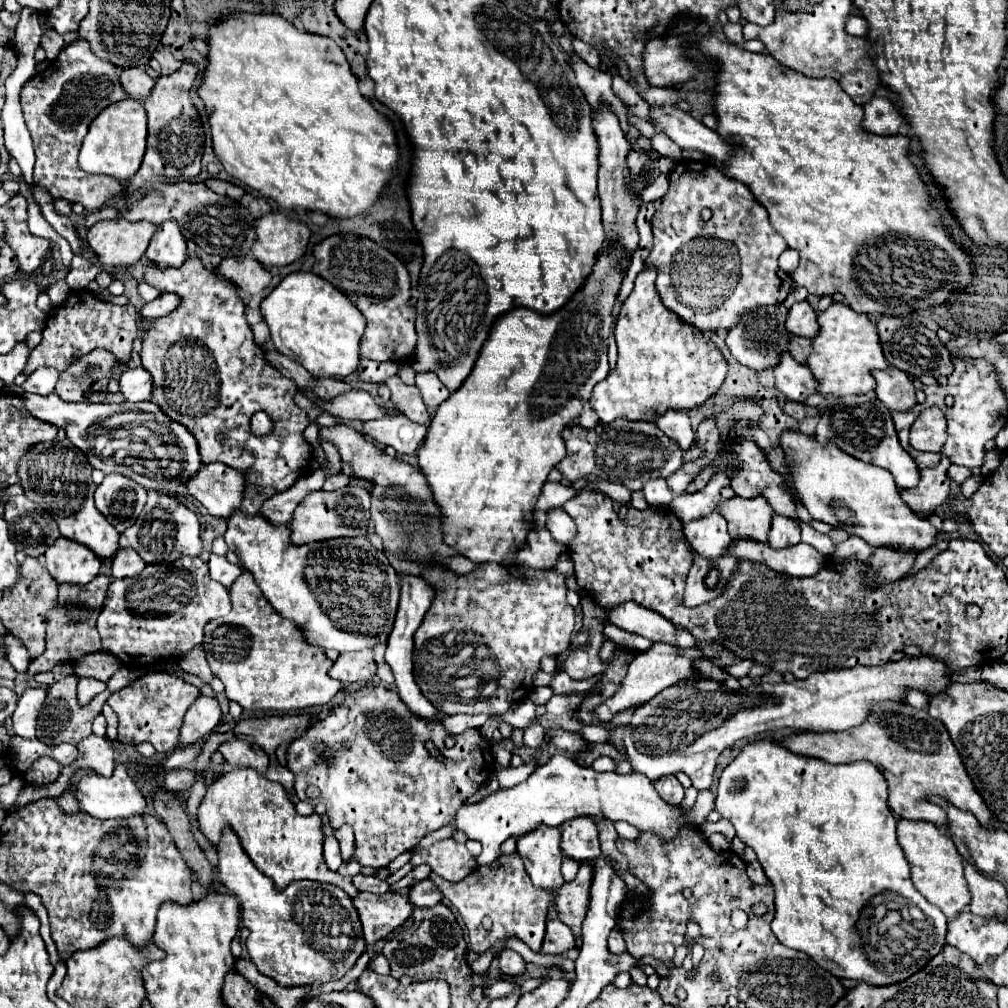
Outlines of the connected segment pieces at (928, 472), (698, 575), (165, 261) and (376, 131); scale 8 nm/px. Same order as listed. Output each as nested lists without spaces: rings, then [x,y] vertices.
[[[941,457],[939,465],[921,469],[921,481],[917,487],[901,491],[901,499],[909,505],[911,511],[929,517],[941,503],[949,499],[951,493],[951,481],[947,477],[949,465],[951,461],[947,461],[947,457]]]
[[[693,553],[693,559],[695,561],[687,575],[687,585],[685,585],[687,607],[699,607],[719,597],[723,593],[723,585],[729,581],[735,565],[739,563],[735,557],[729,555],[707,561]]]
[[[165,221],[151,237],[145,251],[147,261],[163,267],[179,267],[187,259],[187,245],[179,231],[177,221]]]
[[[235,15],[235,17],[223,17],[223,21],[209,23],[209,53],[207,53],[207,67],[203,69],[203,83],[199,85],[197,93],[205,103],[205,113],[209,115],[209,127],[211,127],[211,141],[213,151],[217,159],[223,163],[225,171],[239,179],[241,183],[249,185],[251,189],[257,189],[263,197],[269,197],[277,201],[285,209],[303,207],[303,209],[319,209],[333,217],[353,217],[359,213],[369,211],[375,201],[379,199],[381,191],[393,177],[393,169],[397,163],[397,143],[395,143],[395,131],[393,125],[373,109],[373,105],[359,93],[357,79],[349,69],[349,63],[341,51],[341,47],[329,39],[321,37],[309,31],[299,31],[295,25],[285,21],[281,15]]]

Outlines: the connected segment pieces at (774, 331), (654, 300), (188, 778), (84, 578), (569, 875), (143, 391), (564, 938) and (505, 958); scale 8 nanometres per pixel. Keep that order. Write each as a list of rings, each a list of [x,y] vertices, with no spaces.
[[[767,305],[767,307],[759,307],[757,311],[743,315],[741,321],[737,323],[737,327],[733,327],[725,339],[725,343],[731,349],[731,355],[745,367],[755,369],[755,371],[763,371],[763,369],[771,369],[777,361],[779,361],[779,353],[787,351],[787,339],[789,339],[789,331],[785,329],[785,317],[787,317],[787,307],[781,305]]]
[[[643,269],[637,275],[635,287],[617,317],[615,341],[619,357],[615,369],[595,387],[593,399],[589,401],[599,423],[611,423],[619,417],[653,423],[657,415],[669,409],[695,409],[715,395],[725,381],[727,361],[721,351],[711,337],[705,337],[701,331],[681,321],[661,303],[655,277],[655,269]]]
[[[171,769],[171,771],[165,773],[165,779],[163,779],[161,787],[165,791],[179,791],[179,789],[191,787],[195,781],[197,781],[197,773],[181,771],[181,769]]]
[[[59,537],[45,551],[45,567],[57,583],[85,585],[99,575],[101,559],[81,543]]]
[[[565,859],[563,865],[561,865],[561,873],[565,877],[565,881],[573,881],[575,875],[577,875],[577,869],[579,869],[579,863],[573,861],[573,859]]]
[[[143,367],[123,371],[117,381],[119,381],[119,391],[123,393],[127,401],[149,401],[151,399],[153,379]]]
[[[550,908],[547,915],[547,933],[545,933],[545,939],[543,939],[541,953],[561,955],[561,953],[565,953],[573,947],[575,947],[575,937],[571,933],[571,929],[567,929],[567,925],[563,925],[559,921],[554,908]]]
[[[503,949],[503,951],[499,953],[497,959],[499,959],[499,967],[501,967],[501,971],[507,973],[507,975],[511,975],[511,977],[521,977],[521,975],[527,973],[523,957],[521,957],[519,953],[511,951],[511,949]]]

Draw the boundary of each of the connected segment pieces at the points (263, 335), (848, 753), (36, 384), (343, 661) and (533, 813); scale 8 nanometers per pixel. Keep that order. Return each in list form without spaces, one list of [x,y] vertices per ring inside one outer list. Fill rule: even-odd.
[[[259,321],[259,323],[251,325],[251,329],[253,329],[253,335],[255,335],[255,343],[257,345],[265,345],[269,341],[269,327],[267,327],[265,321]]]
[[[883,701],[883,705],[875,705],[871,717],[867,717],[867,721],[855,729],[847,729],[843,733],[797,733],[785,737],[779,745],[797,755],[817,757],[827,763],[851,763],[859,759],[873,763],[887,779],[887,807],[901,819],[929,821],[937,827],[943,827],[947,815],[941,807],[929,803],[927,795],[941,795],[957,809],[971,811],[981,825],[989,825],[993,819],[981,795],[975,791],[973,781],[969,779],[945,725],[935,721],[927,709],[915,709],[907,703],[895,705],[893,701]]]
[[[43,367],[43,369],[37,369],[37,373],[29,375],[22,388],[24,391],[31,391],[31,393],[39,393],[41,391],[43,395],[49,395],[49,393],[55,391],[57,377],[59,377],[59,373],[55,373],[55,369]]]
[[[363,649],[357,653],[343,653],[333,663],[329,675],[341,683],[365,683],[375,675],[375,661],[373,651]]]
[[[557,751],[553,759],[549,759],[545,765],[539,765],[527,781],[515,785],[513,789],[499,789],[479,803],[461,805],[461,809],[455,815],[455,821],[459,831],[483,845],[483,851],[477,857],[477,865],[489,865],[501,855],[499,845],[505,839],[527,835],[539,825],[559,827],[575,817],[601,815],[609,821],[627,821],[635,825],[639,831],[655,831],[663,839],[673,839],[683,825],[701,827],[707,815],[713,811],[713,807],[715,795],[711,791],[701,791],[693,811],[683,815],[675,805],[665,803],[657,795],[653,783],[641,773],[597,773],[591,767],[579,767],[569,755]]]

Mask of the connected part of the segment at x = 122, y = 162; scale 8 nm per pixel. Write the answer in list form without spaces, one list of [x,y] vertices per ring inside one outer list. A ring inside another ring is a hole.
[[[131,97],[109,105],[103,109],[89,125],[89,133],[85,135],[79,165],[87,173],[109,175],[119,181],[129,181],[143,159],[147,139],[147,113],[141,101],[133,101]]]

